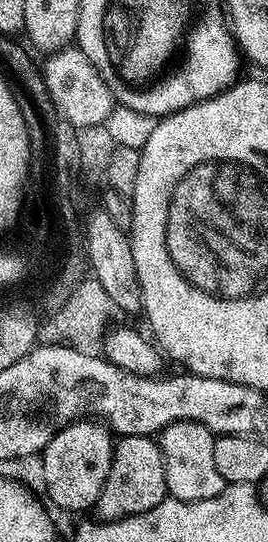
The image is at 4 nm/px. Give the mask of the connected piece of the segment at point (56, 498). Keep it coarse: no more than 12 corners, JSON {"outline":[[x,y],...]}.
{"outline":[[58,430],[40,455],[49,505],[93,511],[111,431]]}

